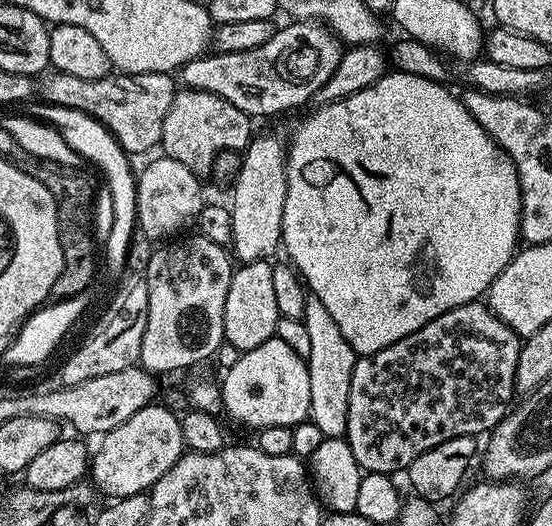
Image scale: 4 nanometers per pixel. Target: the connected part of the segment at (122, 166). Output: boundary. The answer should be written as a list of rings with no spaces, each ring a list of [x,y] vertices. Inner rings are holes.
[[[36,101],[31,104],[30,115],[41,123],[49,123],[57,131],[62,133],[66,145],[74,149],[80,155],[81,160],[97,163],[104,174],[106,189],[111,194],[111,204],[114,207],[114,225],[111,226],[110,235],[102,242],[102,259],[112,271],[120,271],[128,263],[128,250],[132,247],[132,234],[136,235],[137,213],[137,172],[132,172],[129,156],[120,148],[116,138],[109,133],[94,117],[90,117],[81,111],[56,107],[53,103]],[[36,103],[36,104],[35,104]],[[105,259],[105,260],[104,260]]]

